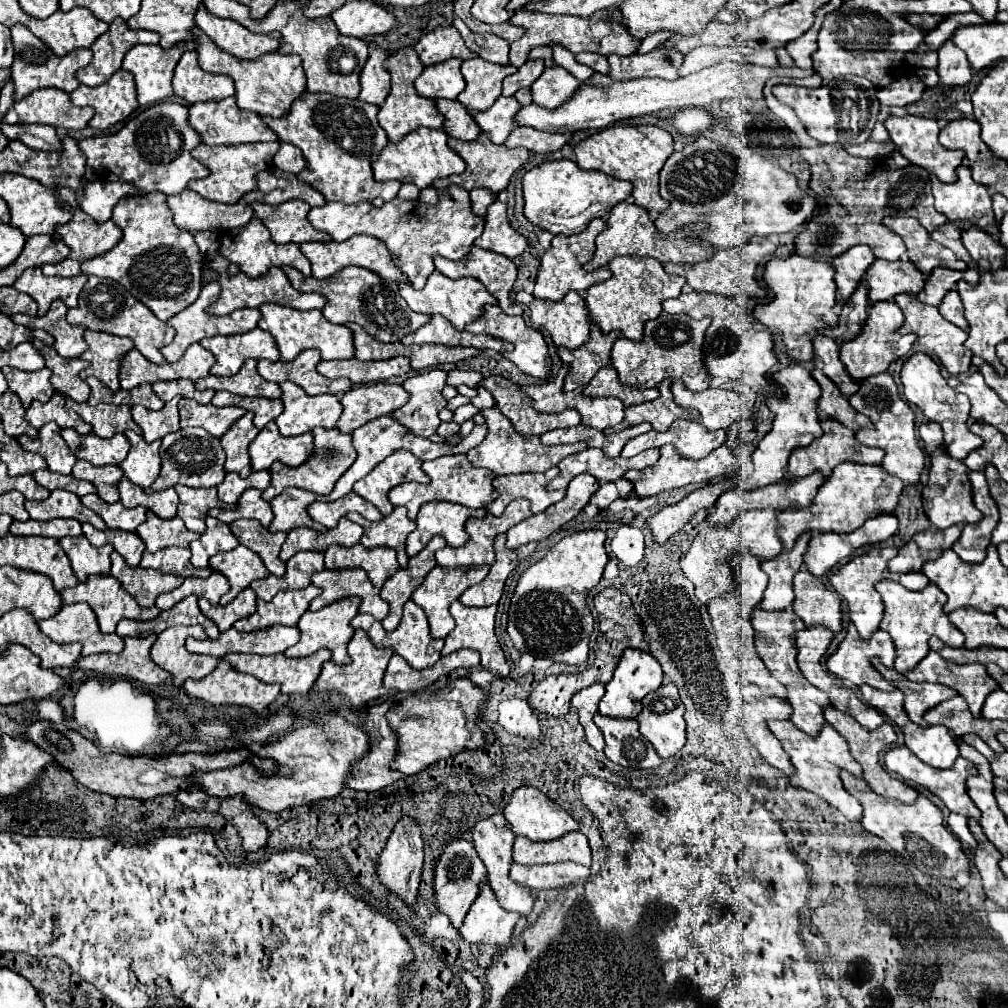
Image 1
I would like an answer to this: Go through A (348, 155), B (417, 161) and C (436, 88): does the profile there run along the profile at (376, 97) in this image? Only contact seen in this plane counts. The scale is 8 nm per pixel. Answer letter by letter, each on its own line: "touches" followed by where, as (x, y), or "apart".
A: touches (368, 102)
B: apart
C: apart

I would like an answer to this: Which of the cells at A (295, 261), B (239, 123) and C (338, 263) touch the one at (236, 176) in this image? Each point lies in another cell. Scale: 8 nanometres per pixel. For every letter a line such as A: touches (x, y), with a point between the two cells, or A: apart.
A: apart
B: touches (238, 143)
C: apart

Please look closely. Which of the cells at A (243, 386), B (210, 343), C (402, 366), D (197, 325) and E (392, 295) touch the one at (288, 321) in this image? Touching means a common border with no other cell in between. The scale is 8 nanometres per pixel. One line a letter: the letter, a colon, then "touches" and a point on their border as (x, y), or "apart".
A: apart
B: touches (274, 339)
C: touches (338, 359)
D: touches (260, 318)
E: touches (329, 320)

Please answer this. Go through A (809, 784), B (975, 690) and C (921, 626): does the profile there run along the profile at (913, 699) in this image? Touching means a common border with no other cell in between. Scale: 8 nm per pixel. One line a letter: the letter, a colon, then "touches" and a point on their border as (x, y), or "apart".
A: apart
B: touches (931, 681)
C: touches (897, 671)

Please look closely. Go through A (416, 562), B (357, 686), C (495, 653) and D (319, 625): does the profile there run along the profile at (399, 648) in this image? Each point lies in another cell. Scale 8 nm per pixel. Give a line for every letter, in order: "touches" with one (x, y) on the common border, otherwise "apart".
A: touches (399, 621)
B: touches (372, 641)
C: touches (442, 648)
D: touches (351, 621)

